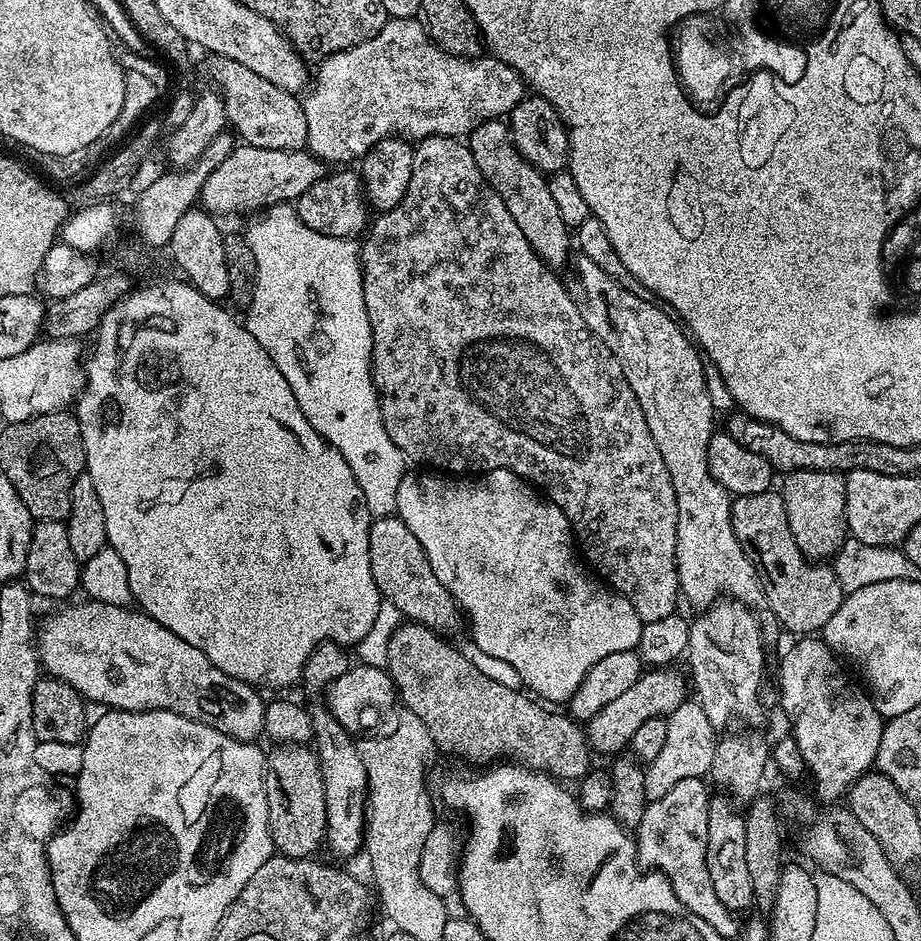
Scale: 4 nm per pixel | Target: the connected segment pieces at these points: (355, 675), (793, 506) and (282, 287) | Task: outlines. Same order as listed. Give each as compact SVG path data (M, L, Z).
M361 662L353 663L326 690L326 707L332 712L342 727L353 734L363 734L368 738L384 736L394 723L394 713L398 708L396 683L384 668L375 668Z
M798 470L787 473L783 480L782 495L786 506L786 518L790 522L790 534L794 534L798 550L807 560L831 561L849 535L848 523L844 517L846 510L844 476L839 472Z
M291 203L271 204L253 220L256 221L249 226L248 230L246 229L246 237L251 249L254 250L257 280L253 284L252 301L246 307L246 313L248 313L246 327L250 330L250 334L254 334L254 338L258 338L258 346L262 346L266 354L270 354L274 366L282 370L282 378L290 382L290 390L294 390L294 398L298 398L298 406L302 414L306 414L306 422L310 422L310 426L314 426L314 430L318 430L318 434L322 434L322 438L330 442L330 446L334 446L334 450L338 450L342 458L346 458L358 486L362 486L366 506L371 510L373 517L393 515L398 506L398 485L401 484L406 471L406 457L402 454L402 450L398 450L398 446L394 446L390 434L386 434L386 426L380 413L380 393L376 391L376 383L372 380L372 331L370 318L366 314L366 298L362 290L364 269L360 267L360 249L357 241L352 238L347 240L330 238L326 234L318 234L318 230L310 230L310 226L306 226L302 218L298 218L295 207Z

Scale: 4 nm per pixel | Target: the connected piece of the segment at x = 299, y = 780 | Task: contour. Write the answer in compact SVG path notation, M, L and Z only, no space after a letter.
M282 744L271 750L266 756L264 785L273 849L290 859L315 857L328 834L326 786L322 782L320 759L311 747L303 744Z

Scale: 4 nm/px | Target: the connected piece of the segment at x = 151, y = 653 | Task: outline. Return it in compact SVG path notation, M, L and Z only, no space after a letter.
M87 598L81 604L69 603L60 606L53 616L48 616L38 624L38 655L43 668L49 677L66 682L78 690L85 701L104 704L105 709L121 712L149 712L150 710L166 710L174 714L182 714L182 718L190 718L194 722L202 722L222 734L235 740L256 742L264 736L263 696L253 685L242 682L238 678L230 678L198 646L190 646L178 634L174 634L166 626L162 626L145 612L133 610L131 607L119 608L106 602L98 602Z

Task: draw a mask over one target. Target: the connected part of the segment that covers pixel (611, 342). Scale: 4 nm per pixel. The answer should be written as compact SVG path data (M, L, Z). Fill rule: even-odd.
M580 256L577 261L576 280L580 283L578 303L582 318L586 326L590 326L593 334L602 338L602 342L606 342L610 354L618 358L618 366L622 366L622 374L626 374L626 382L630 382L630 390L634 390L638 406L642 406L642 414L646 414L646 426L650 426L650 438L654 438L654 446L658 446L658 454L662 454L666 470L670 474L670 482L674 486L676 569L681 597L685 601L688 599L696 610L710 607L720 597L738 600L753 610L763 609L766 604L764 581L761 580L759 572L742 550L734 534L733 497L716 481L714 474L710 474L708 447L712 433L718 428L716 424L718 413L712 407L710 394L706 390L705 357L690 339L689 333L659 303L630 294L630 290L618 286L618 282L614 282L614 278L610 278L594 262L590 262L590 258Z

